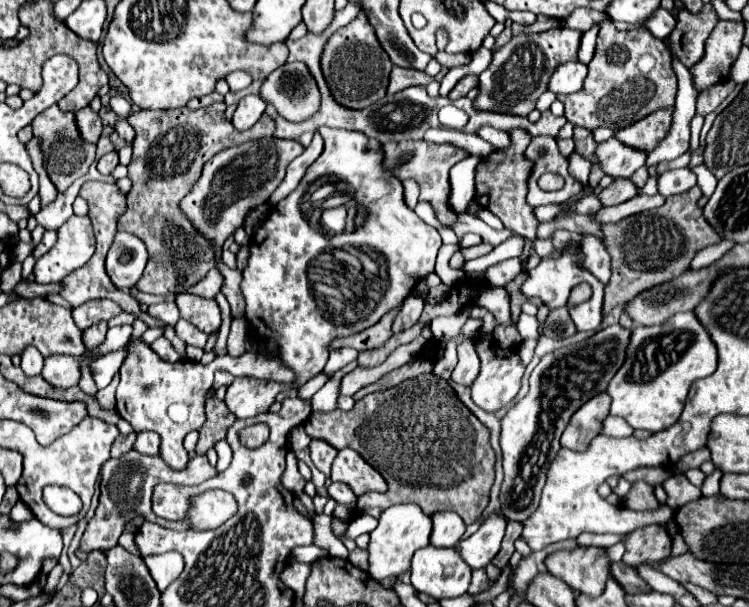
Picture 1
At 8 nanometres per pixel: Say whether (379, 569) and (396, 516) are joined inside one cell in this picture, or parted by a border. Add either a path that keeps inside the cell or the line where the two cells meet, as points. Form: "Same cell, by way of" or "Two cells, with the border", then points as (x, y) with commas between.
Same cell, by way of (394, 543)

